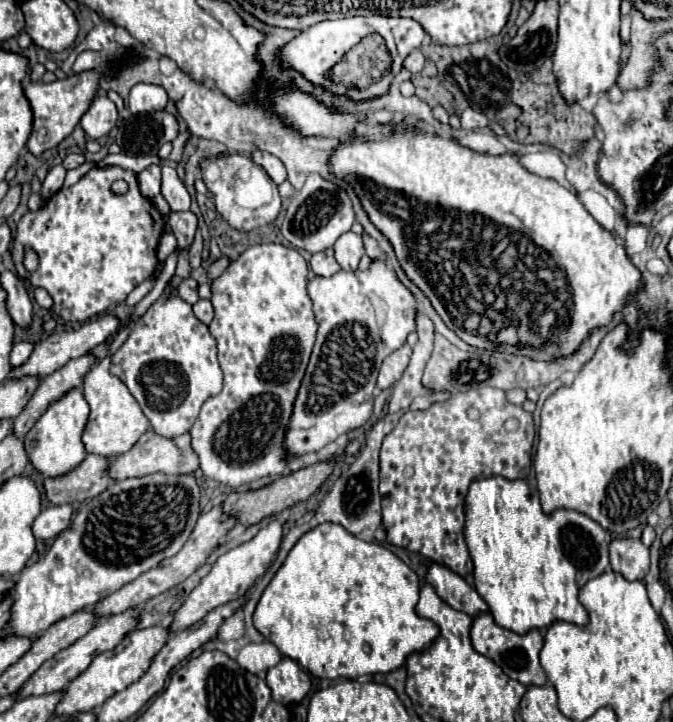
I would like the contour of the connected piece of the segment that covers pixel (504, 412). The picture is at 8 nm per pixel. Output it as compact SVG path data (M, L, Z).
M498 388L470 390L446 402L432 404L432 408L424 412L406 412L380 448L380 496L386 540L394 546L418 552L432 562L444 564L460 576L470 574L472 560L464 542L464 498L468 486L472 480L490 476L504 476L508 480L526 478L532 462L532 444L532 414L522 406L510 404L504 390Z

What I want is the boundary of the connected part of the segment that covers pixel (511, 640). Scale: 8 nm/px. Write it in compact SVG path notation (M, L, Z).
M480 612L472 620L470 640L472 640L476 652L494 660L494 664L498 664L502 668L502 672L506 672L512 680L518 680L524 686L542 686L546 682L546 672L542 670L542 666L538 662L538 654L544 646L544 638L542 638L540 630L530 630L526 634L516 634L516 632L510 632L510 630L498 626L494 622L494 618L490 616L490 612Z

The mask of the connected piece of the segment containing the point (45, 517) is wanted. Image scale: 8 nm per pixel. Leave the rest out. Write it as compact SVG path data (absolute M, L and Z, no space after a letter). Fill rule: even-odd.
M62 504L62 506L48 506L38 514L34 520L32 532L36 538L56 538L60 532L64 532L70 526L72 518L72 506Z

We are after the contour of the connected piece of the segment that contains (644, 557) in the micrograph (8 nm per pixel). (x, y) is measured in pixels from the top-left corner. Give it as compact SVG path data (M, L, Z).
M614 538L610 542L610 566L626 580L644 580L650 568L648 548L642 540Z

